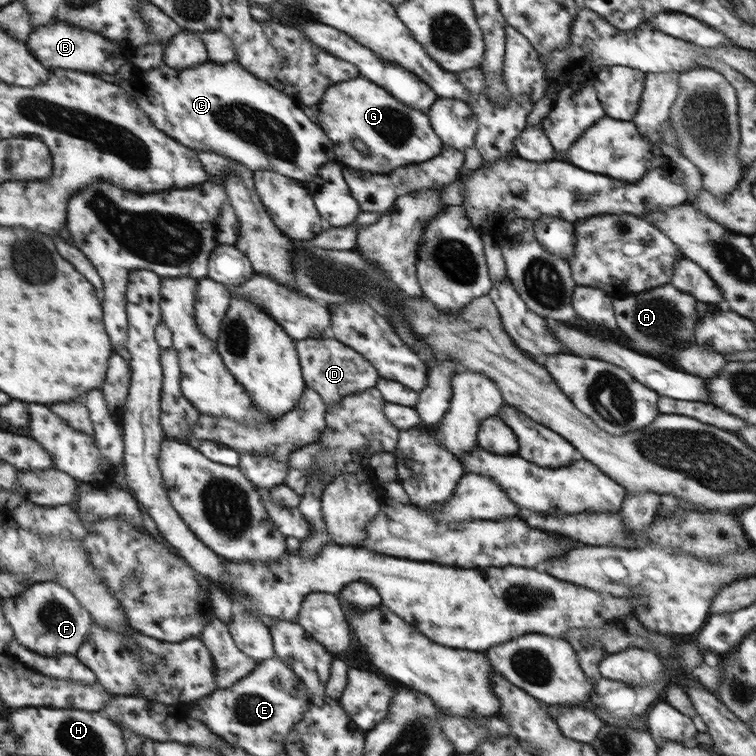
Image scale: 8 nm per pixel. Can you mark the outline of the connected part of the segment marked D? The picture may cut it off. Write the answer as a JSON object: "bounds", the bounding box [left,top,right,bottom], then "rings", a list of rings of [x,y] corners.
{"bounds":[300,338,382,406],"rings":[[[308,338],[300,340],[300,358],[304,358],[304,374],[308,374],[308,388],[319,392],[327,406],[336,405],[347,395],[376,387],[382,376],[369,359],[339,339]]]}

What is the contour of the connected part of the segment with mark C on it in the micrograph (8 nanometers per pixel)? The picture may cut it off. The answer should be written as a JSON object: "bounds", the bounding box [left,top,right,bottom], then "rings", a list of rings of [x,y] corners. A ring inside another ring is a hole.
{"bounds":[118,60,336,183],"rings":[[[209,60],[203,65],[185,69],[163,65],[148,71],[138,67],[134,67],[134,70],[129,79],[118,85],[131,94],[132,99],[150,115],[156,126],[184,146],[194,150],[214,151],[245,164],[254,172],[271,170],[302,183],[318,176],[324,165],[336,162],[334,146],[323,127],[312,122],[291,95],[256,78],[236,60],[227,63],[213,63]]]}

